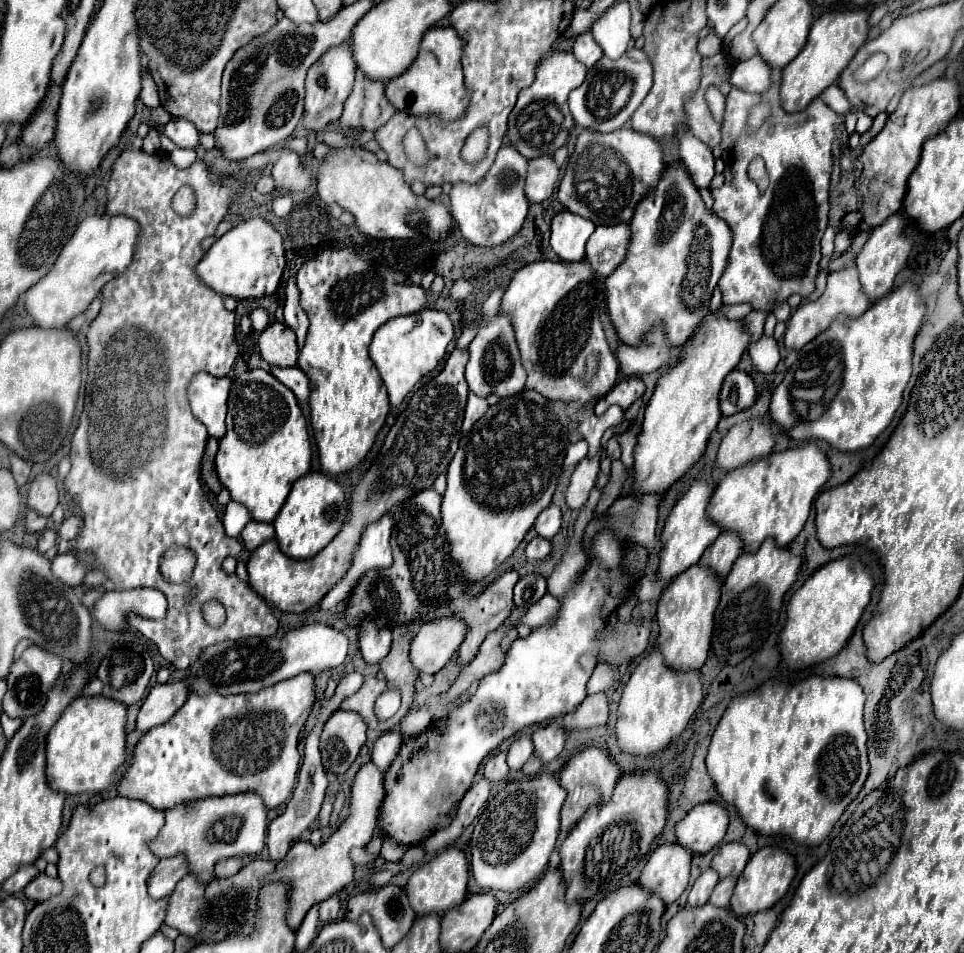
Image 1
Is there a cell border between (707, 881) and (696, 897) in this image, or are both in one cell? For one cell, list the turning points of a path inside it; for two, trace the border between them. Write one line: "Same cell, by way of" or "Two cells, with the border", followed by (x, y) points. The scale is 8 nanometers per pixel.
Same cell, by way of (694, 893)

